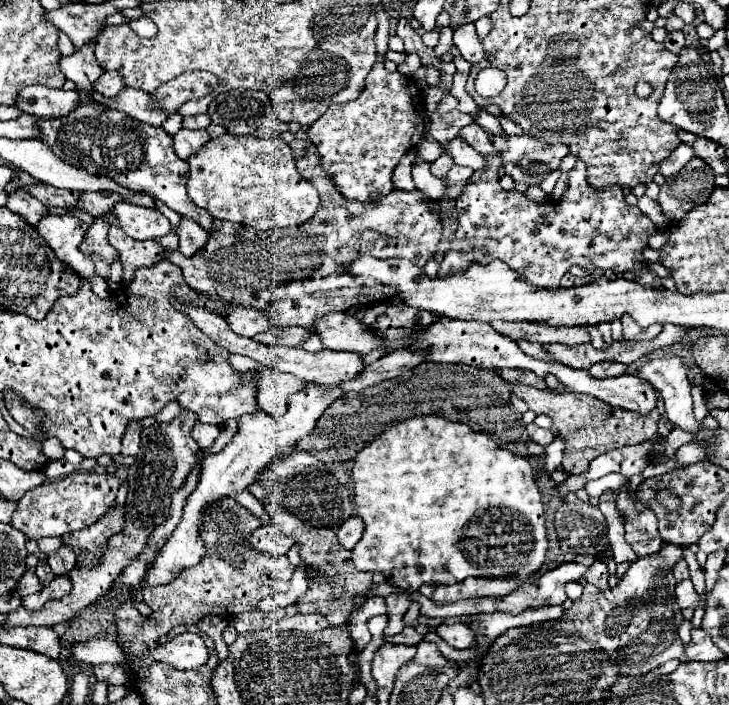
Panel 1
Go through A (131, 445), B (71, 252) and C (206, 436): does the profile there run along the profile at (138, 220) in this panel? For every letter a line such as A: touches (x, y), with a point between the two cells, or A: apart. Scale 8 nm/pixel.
A: apart
B: apart
C: apart

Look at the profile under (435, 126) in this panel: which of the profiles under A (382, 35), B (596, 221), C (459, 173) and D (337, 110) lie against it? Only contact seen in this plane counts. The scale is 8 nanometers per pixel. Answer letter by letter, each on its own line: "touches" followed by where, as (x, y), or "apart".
A: apart
B: touches (464, 126)
C: apart
D: touches (427, 123)

